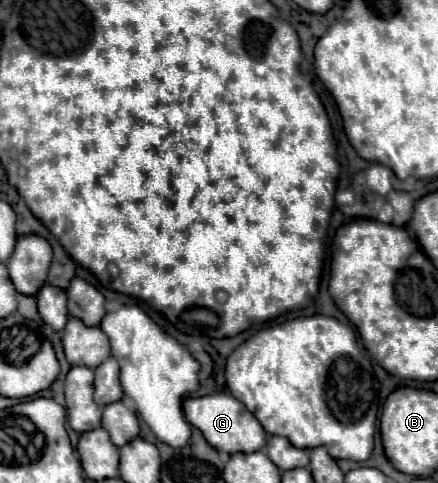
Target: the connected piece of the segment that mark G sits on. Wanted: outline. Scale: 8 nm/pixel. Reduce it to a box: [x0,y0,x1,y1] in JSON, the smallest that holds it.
[184,392,266,454]

